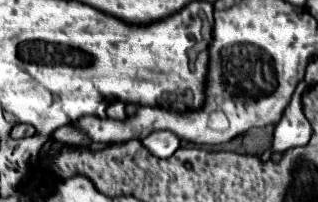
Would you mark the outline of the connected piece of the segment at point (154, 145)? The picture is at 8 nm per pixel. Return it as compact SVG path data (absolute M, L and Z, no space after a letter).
M153 131L141 143L155 157L171 157L179 147L179 137L175 137L171 131Z

